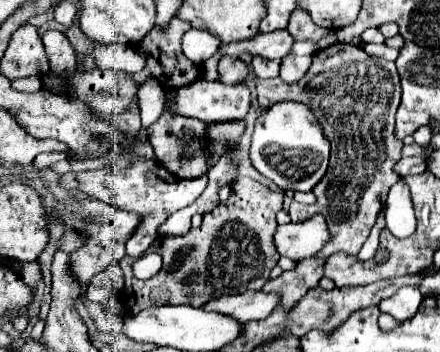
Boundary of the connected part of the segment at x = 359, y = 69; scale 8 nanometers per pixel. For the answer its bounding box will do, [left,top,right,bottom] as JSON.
[256,43,402,309]

